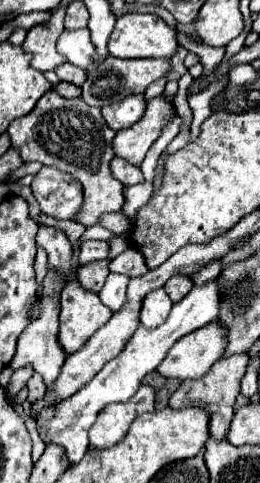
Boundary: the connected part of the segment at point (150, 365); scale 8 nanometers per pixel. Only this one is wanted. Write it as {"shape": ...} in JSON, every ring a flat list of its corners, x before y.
{"shape":[[216,277,212,281,206,281,204,285,194,285,192,291,182,301,174,303,168,321,162,323,158,329,148,331,148,329,142,329,142,325,140,325,136,329,134,337,130,339,128,347,118,355,118,359,106,363,104,369,88,385,84,385,78,393,74,393,72,397,64,399,58,405,56,417,46,427,48,429,48,441,62,445,66,449,68,459,72,463,78,463,84,457,84,453,88,451,88,429,96,421,98,411,102,411,108,403,128,401,138,391,142,379,162,363,168,349,182,335,188,335,188,333,204,327,206,323,218,319,220,303,222,303,222,289,220,289,220,279]]}

